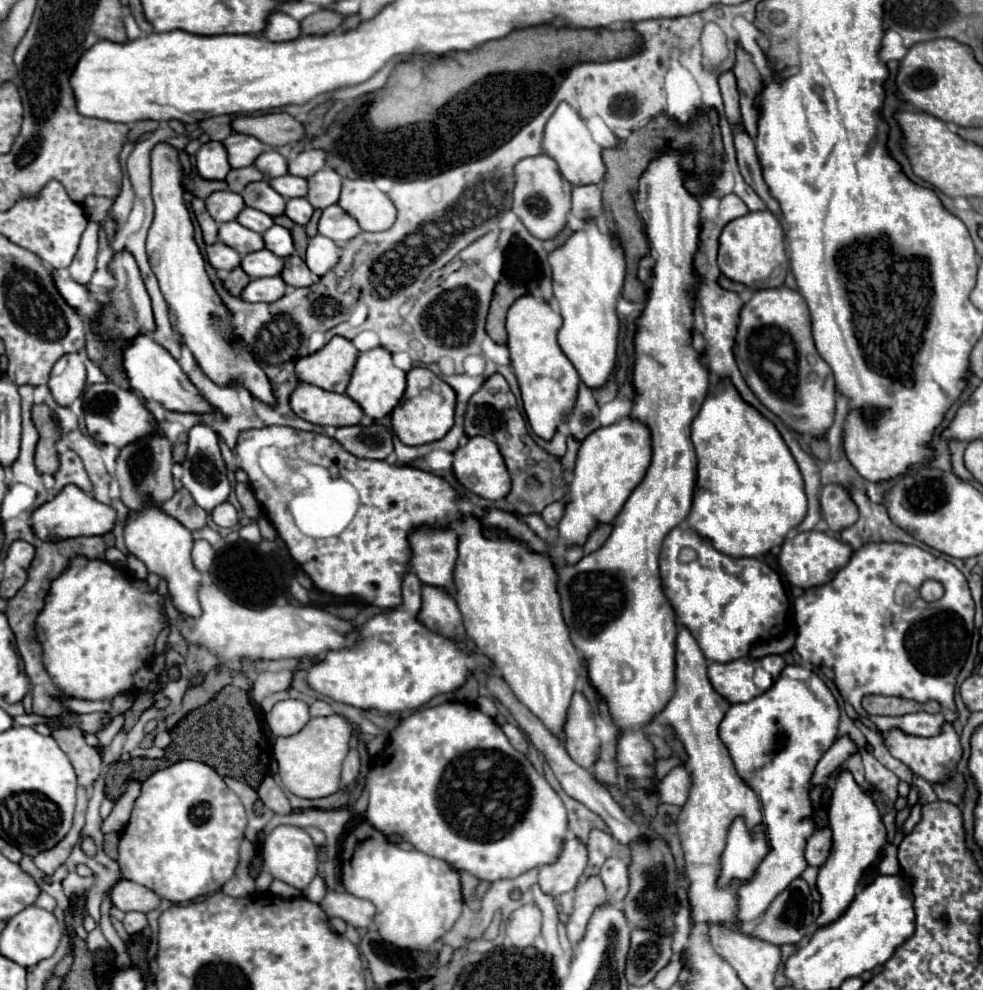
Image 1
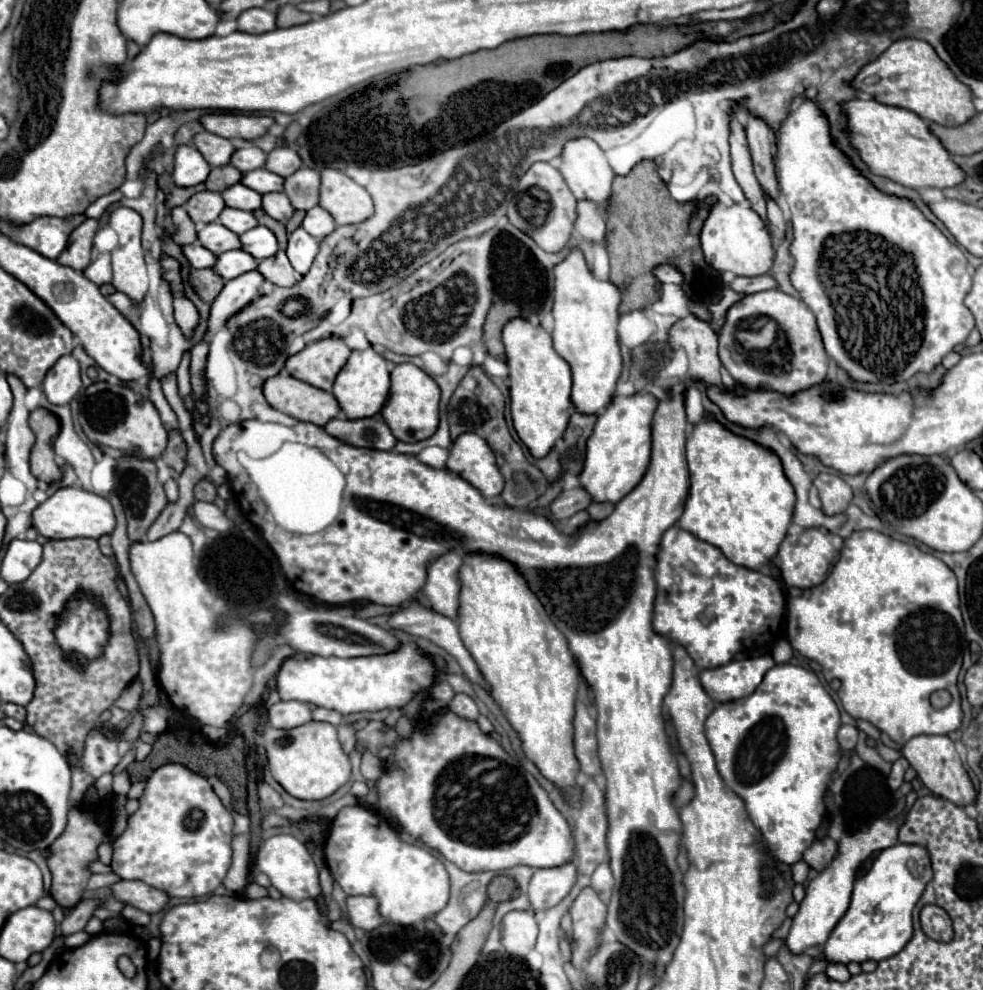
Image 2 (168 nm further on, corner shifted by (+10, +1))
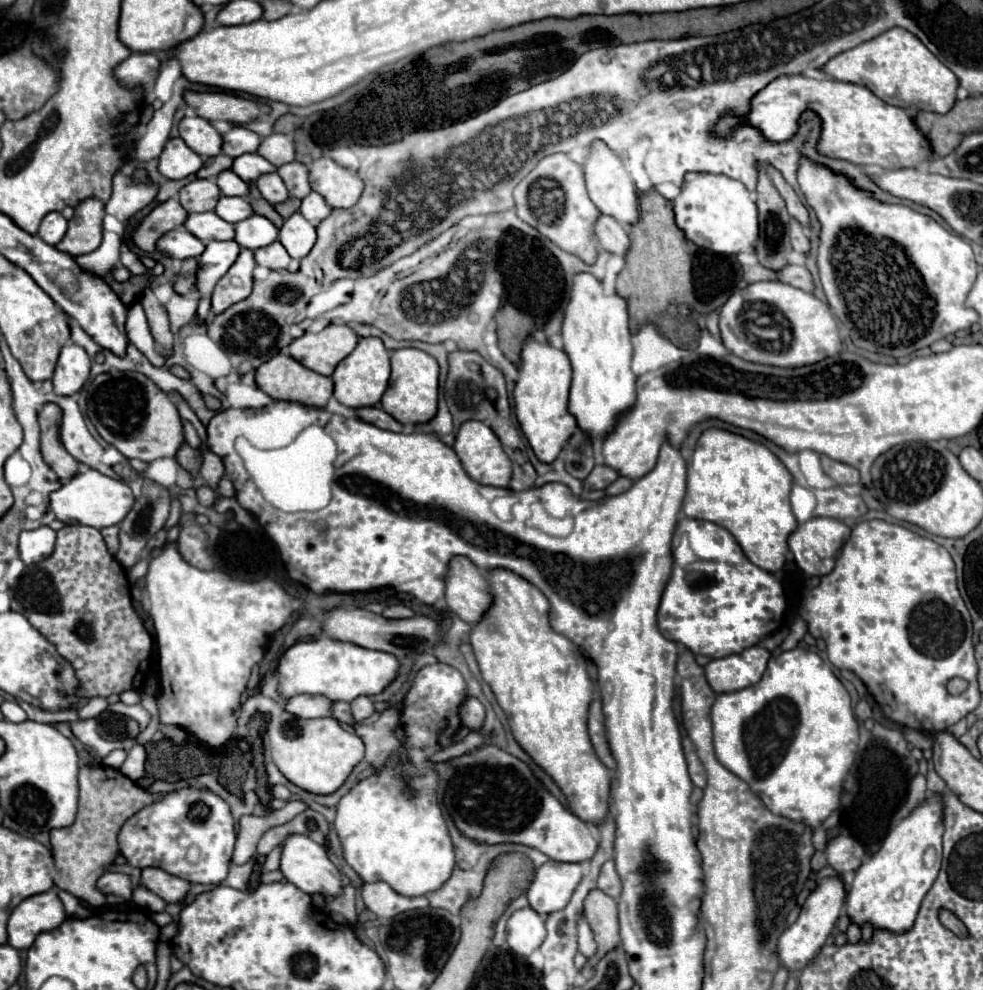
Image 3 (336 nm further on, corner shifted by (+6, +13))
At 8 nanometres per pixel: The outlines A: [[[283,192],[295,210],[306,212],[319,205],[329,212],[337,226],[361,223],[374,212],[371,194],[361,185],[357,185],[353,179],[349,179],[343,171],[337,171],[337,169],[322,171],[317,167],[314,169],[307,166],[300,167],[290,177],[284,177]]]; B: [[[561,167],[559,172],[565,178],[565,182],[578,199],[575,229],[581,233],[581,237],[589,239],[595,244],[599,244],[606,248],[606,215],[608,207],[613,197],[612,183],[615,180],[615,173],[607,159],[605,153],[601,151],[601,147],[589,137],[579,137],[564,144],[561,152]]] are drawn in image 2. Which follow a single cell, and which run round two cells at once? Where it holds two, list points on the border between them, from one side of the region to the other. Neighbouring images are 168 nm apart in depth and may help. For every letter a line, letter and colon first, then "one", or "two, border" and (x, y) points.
A: two, border (319, 169), (318, 187), (318, 204)
B: two, border (578, 200), (591, 200), (605, 213)

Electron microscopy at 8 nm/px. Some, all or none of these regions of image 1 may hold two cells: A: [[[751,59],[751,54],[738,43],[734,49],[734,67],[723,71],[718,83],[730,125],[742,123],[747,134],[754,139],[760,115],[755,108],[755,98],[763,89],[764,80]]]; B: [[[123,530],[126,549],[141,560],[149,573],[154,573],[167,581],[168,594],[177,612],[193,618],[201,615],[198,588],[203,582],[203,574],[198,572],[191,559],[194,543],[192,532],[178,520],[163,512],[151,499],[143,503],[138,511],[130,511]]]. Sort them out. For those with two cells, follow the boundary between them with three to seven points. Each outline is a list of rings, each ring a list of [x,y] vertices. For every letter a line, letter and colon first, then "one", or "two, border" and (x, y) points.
A: two, border (732, 70), (739, 96), (739, 112), (742, 122)
B: one

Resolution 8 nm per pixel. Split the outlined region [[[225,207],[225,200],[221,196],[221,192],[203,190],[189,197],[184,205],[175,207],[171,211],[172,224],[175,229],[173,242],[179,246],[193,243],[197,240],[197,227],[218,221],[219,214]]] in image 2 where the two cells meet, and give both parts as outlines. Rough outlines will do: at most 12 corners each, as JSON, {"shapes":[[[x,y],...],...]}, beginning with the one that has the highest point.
{"shapes":[[[203,190],[182,207],[198,227],[218,221],[221,192]],[[178,206],[171,211],[173,242],[189,245],[197,240],[197,226]]]}

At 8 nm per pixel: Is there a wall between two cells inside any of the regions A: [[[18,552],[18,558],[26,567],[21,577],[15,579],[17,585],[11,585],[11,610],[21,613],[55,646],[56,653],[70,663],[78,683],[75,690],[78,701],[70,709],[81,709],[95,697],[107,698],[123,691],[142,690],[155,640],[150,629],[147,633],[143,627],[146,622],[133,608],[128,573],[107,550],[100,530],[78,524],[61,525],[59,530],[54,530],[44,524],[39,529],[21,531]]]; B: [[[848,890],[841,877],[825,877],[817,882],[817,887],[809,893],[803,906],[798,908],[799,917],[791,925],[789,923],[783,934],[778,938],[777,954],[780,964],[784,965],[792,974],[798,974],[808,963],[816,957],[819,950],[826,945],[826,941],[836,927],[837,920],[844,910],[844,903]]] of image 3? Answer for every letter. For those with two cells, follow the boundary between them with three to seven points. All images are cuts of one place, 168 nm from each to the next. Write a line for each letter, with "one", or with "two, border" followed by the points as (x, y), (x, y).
A: two, border (56, 530), (51, 552), (42, 560), (26, 566)
B: one

